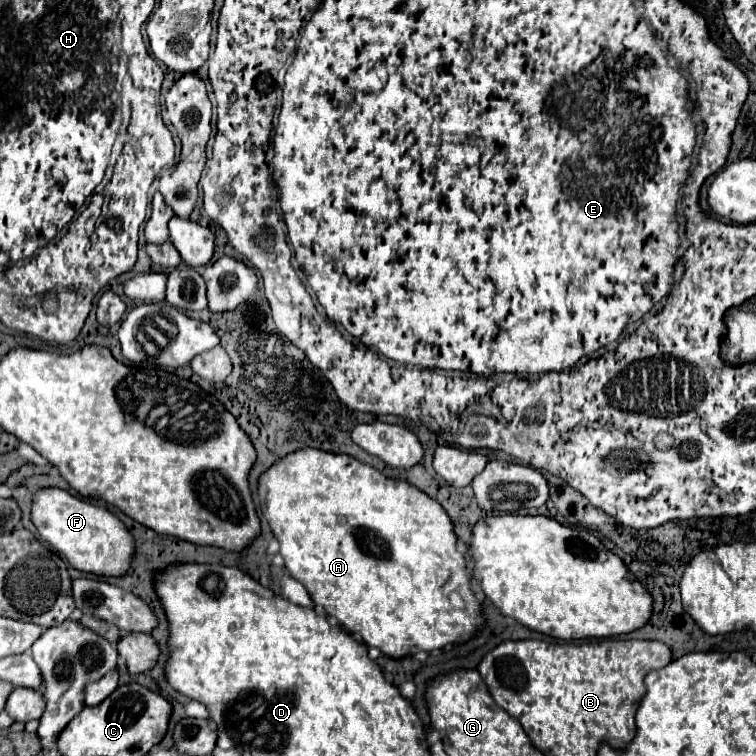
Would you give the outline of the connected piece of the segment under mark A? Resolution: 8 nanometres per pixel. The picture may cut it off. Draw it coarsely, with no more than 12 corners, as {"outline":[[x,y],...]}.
{"outline":[[301,448],[259,476],[285,568],[395,658],[483,624],[441,504]]}

